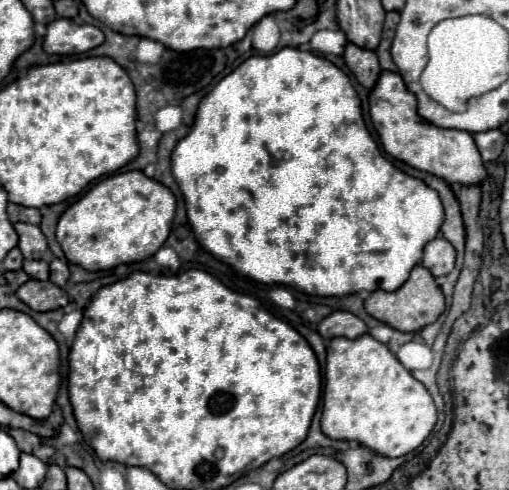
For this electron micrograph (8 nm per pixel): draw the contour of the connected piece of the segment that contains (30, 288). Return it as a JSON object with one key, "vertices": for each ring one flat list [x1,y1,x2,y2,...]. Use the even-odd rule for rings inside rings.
{"vertices":[[27,280,19,290,17,296,33,310,37,312,49,312,67,306,67,292,53,282,39,282,39,280]]}

